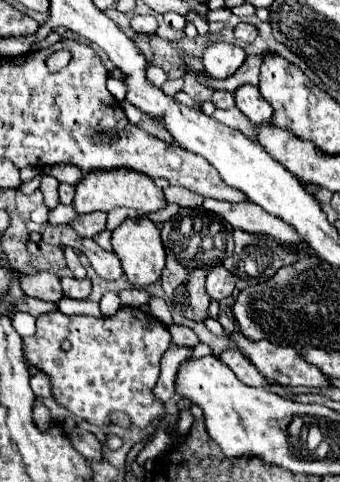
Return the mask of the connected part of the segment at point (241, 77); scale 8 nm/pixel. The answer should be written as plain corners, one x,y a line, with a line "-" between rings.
247,57
245,63
227,79
213,79
213,77
205,77
205,75
197,75
197,81
201,85
207,85
215,91
229,91
233,93
237,87
251,83
257,85
259,81
259,67
261,67
261,57

